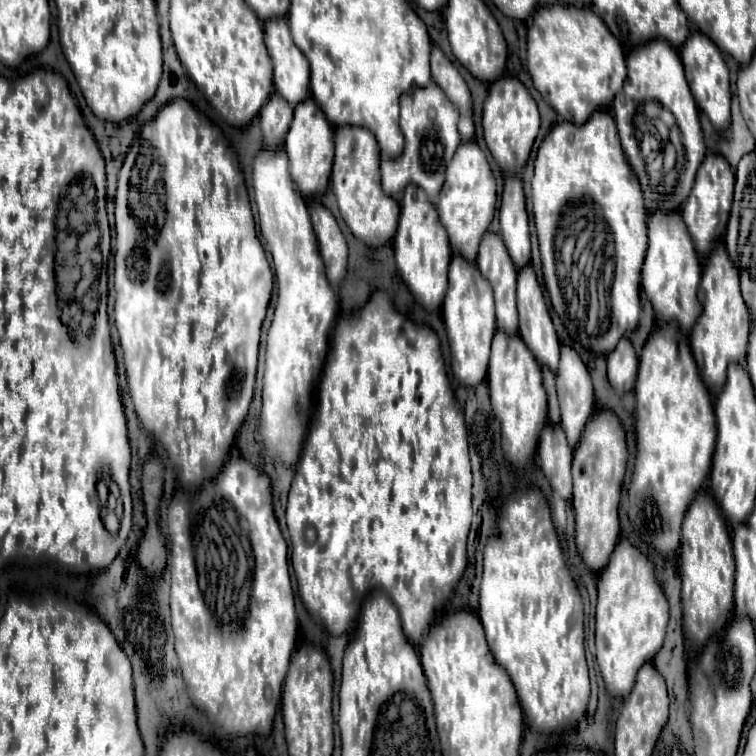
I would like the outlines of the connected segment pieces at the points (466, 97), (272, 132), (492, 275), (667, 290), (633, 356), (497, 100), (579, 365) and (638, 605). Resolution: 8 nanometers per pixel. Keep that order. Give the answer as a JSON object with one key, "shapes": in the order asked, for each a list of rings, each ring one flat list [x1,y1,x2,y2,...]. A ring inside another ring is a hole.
{"shapes":[[[433,45,431,49,431,75,433,75,433,81,445,91,445,95,459,107,461,111,459,133,463,141,469,141,475,131,473,119,471,119,471,93,461,73,453,65,453,61,437,45]],[[273,93,271,99,263,105,259,117,261,117,265,145,275,149,285,139,285,133,291,125,291,119,293,119,293,107,279,93]],[[487,231,479,245,477,267,485,279,493,285,495,291,495,311,497,311,497,327,505,329,509,335,517,333,517,307,515,307,515,291,517,291,517,271,507,255,507,247,503,247,503,239,497,233]],[[655,211,655,215,649,215,647,227,648,248,641,271,641,287,649,295,653,309,661,321,677,321,683,331,689,331,701,309,697,301,701,259,699,255,695,255,691,239,687,239,687,227,683,227,683,217,679,211,671,211,671,215]],[[623,337,617,347,607,355,607,375,611,385,619,391,631,391,635,385,635,375,637,375,639,359,637,353,627,337]],[[505,75,499,83,489,85,489,93,483,103,483,133,485,143,503,173,515,173,525,167,539,133,539,111,535,99,517,77]],[[561,343,561,359,559,359,559,369,555,373,555,381,557,381,557,395,559,395,559,405,561,405,561,427,567,433,569,445,575,447,579,443,579,437,581,437,581,431,583,431,587,419,593,413,595,395,593,395,591,377,589,377,585,363,581,361,579,353,575,349,571,349,567,343]],[[621,539,617,543,607,567,599,573,597,589,597,665,607,691,615,697,627,697,631,693,639,667,643,663,649,663,663,645,669,623,669,601,657,581,655,563,627,539]]]}

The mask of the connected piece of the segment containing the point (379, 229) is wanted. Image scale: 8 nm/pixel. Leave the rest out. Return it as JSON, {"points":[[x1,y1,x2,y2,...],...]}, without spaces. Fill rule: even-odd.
{"points":[[335,127,335,163,331,173,331,189,337,197,343,221,359,241,379,247,395,235,399,203,381,187,379,143,375,143,375,135,371,135,371,131,363,127]]}

